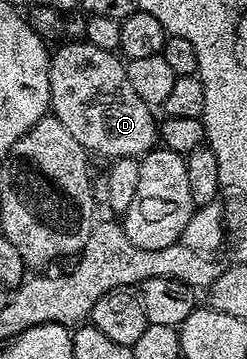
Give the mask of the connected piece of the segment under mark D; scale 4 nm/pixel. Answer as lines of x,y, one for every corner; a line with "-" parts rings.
85,40
63,41
50,55
48,84
49,113
60,120
91,155
99,154
109,160
141,159
159,145
155,111
136,96
128,81
126,62
115,51
96,48
96,44

